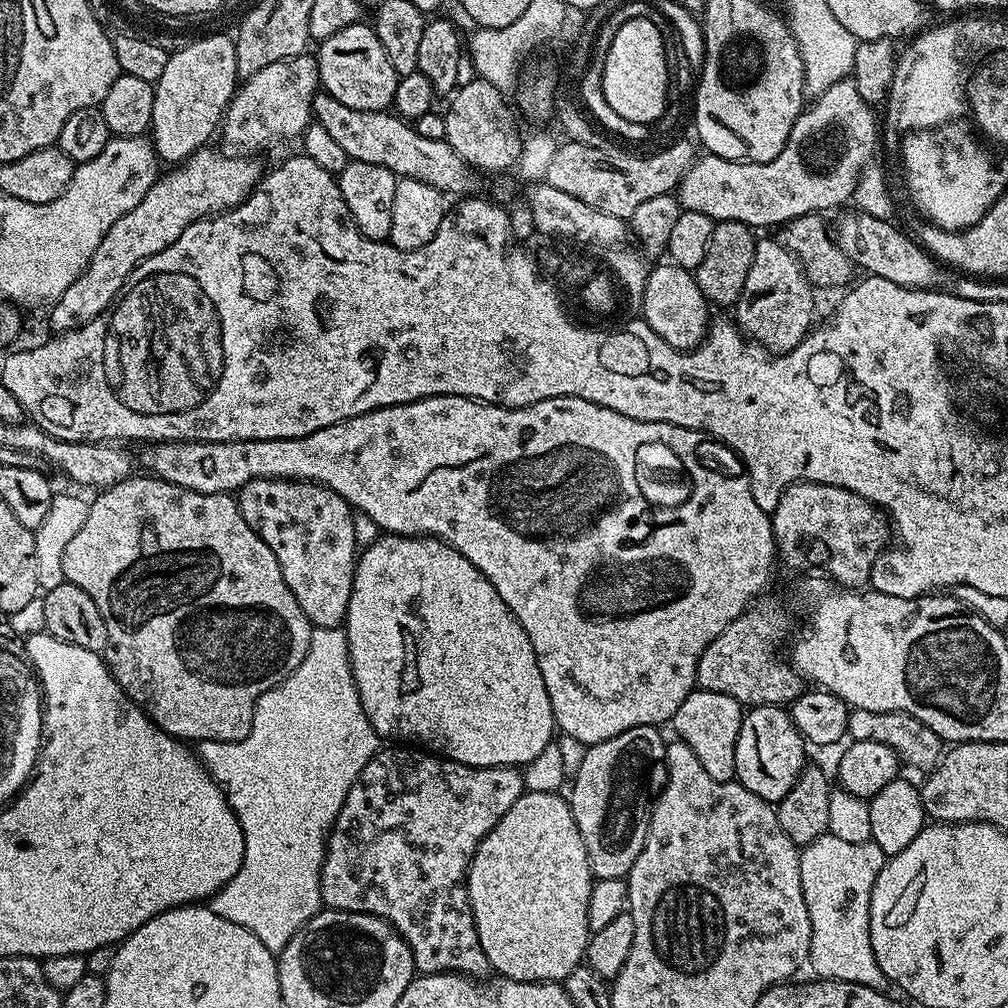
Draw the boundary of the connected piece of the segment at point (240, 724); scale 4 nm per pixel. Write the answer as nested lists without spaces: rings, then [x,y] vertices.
[[[133,474],[127,480],[103,489],[97,495],[100,497],[89,503],[82,530],[78,530],[78,535],[67,544],[66,554],[62,554],[64,579],[67,583],[78,586],[78,590],[86,590],[86,594],[94,598],[94,606],[98,606],[98,614],[102,614],[102,622],[106,622],[106,663],[112,677],[116,679],[116,684],[125,697],[139,706],[156,727],[181,742],[217,740],[237,744],[250,734],[258,698],[262,698],[266,690],[278,686],[300,665],[302,658],[306,658],[313,630],[312,623],[308,621],[306,614],[302,614],[298,598],[290,594],[290,586],[286,586],[286,578],[282,578],[282,566],[278,566],[274,550],[270,550],[270,546],[266,546],[266,542],[262,542],[262,538],[252,529],[250,522],[242,518],[242,510],[235,495],[227,492],[198,494],[194,490],[174,486],[151,474],[143,475]]]

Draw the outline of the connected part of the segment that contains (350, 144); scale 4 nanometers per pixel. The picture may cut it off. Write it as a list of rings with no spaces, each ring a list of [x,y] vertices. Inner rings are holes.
[[[318,94],[312,99],[312,115],[315,123],[326,126],[328,133],[334,137],[334,142],[338,142],[342,150],[346,150],[349,160],[386,166],[386,170],[390,170],[398,178],[418,178],[445,194],[475,193],[472,191],[476,188],[477,173],[471,164],[450,147],[447,139],[422,138],[415,126],[391,111],[353,110],[350,106],[342,106],[342,102],[338,102],[333,96]]]

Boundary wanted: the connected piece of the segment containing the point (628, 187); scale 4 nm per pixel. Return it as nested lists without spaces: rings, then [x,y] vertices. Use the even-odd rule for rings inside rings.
[[[568,140],[557,147],[546,182],[586,202],[586,206],[602,210],[602,214],[614,214],[614,218],[628,222],[642,202],[650,202],[650,198],[658,198],[658,194],[669,194],[679,189],[680,179],[688,172],[693,159],[692,148],[684,140],[653,156],[627,156],[615,150],[603,152],[594,150],[594,146],[582,146],[582,142]]]

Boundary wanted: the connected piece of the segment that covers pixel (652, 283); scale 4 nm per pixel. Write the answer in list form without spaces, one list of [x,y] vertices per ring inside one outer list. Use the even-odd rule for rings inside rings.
[[[663,262],[644,277],[643,323],[658,334],[672,348],[691,350],[699,348],[708,335],[710,303],[703,296],[695,275],[689,269],[679,268],[671,262]]]

